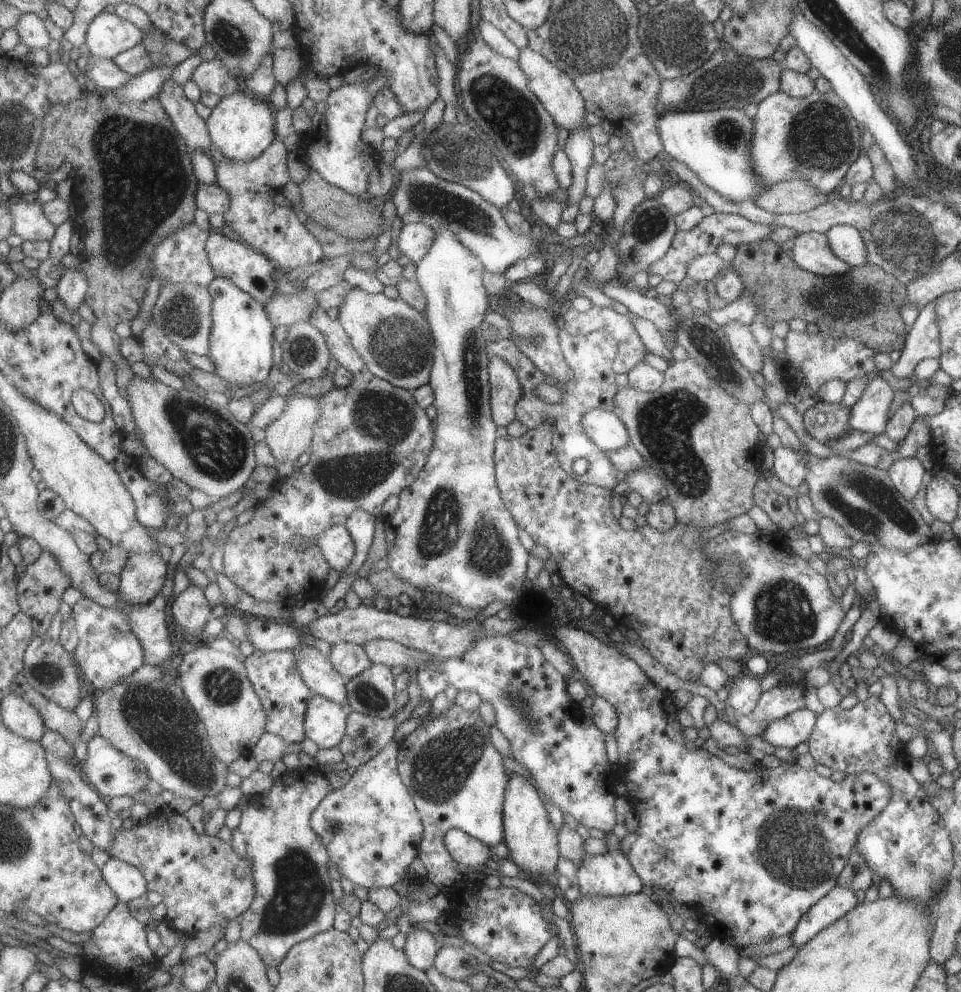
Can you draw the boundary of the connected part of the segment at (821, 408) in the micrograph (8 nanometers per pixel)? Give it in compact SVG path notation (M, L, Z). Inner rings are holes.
M818 400L814 406L802 413L803 429L818 443L827 443L844 436L851 428L848 426L850 409L839 404Z

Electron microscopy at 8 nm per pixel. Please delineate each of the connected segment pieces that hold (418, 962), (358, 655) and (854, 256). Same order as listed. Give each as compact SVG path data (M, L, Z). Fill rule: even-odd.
M412 927L403 950L412 966L428 973L436 964L440 946L439 941L435 940L435 936L431 932Z
M352 643L333 645L329 658L335 669L348 681L369 670L373 664L364 646Z
M834 225L824 236L829 251L849 267L861 267L867 263L867 252L859 232L848 225Z

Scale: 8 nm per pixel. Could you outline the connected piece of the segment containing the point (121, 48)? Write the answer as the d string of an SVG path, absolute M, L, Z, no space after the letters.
M103 12L91 22L86 45L91 55L115 59L128 49L142 44L145 33L117 14Z

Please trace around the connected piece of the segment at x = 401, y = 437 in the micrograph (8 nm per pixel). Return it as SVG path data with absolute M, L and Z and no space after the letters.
M319 306L312 315L311 323L326 337L330 352L340 365L352 373L353 381L350 386L335 386L330 392L321 394L318 398L320 418L316 424L309 462L303 467L296 466L289 478L280 478L273 483L271 496L255 503L255 513L251 520L233 530L223 549L224 572L230 581L257 601L280 602L287 608L321 598L325 592L325 578L332 569L317 544L305 552L297 552L291 546L291 538L301 535L319 539L326 529L345 525L354 512L361 509L383 519L385 502L391 496L400 496L401 492L416 482L435 448L435 423L429 420L427 412L417 404L413 392L399 389L385 379L374 376L355 349L339 318L333 320Z

